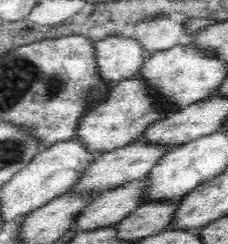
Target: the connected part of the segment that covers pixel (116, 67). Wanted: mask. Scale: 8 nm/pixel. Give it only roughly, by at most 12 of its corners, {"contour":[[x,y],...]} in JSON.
{"contour":[[133,37],[93,43],[98,78],[134,78],[148,52]]}

